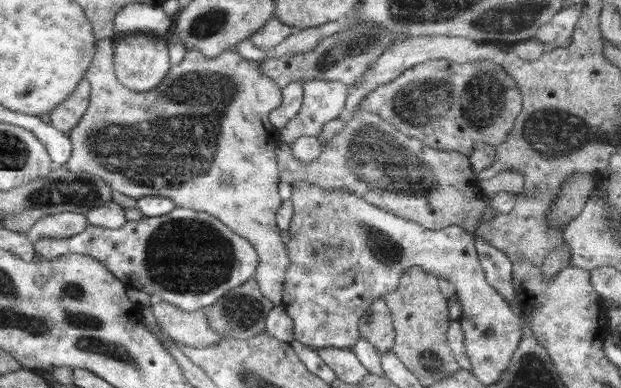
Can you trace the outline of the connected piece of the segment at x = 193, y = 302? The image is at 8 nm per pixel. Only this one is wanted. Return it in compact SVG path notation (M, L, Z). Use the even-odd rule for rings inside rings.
M180 207L161 217L127 221L118 229L88 224L82 233L67 238L38 238L33 247L44 260L69 253L88 254L102 262L127 289L140 289L189 312L216 303L230 289L254 278L259 263L252 244L224 223L206 213Z

